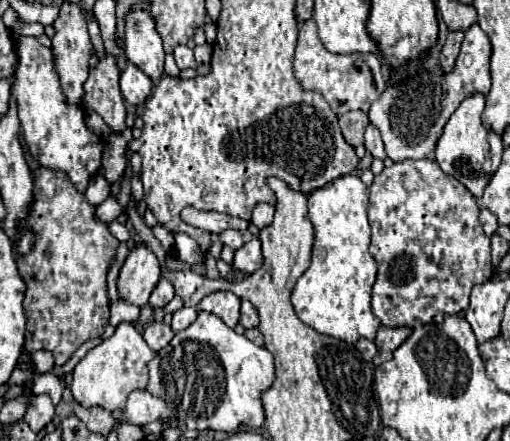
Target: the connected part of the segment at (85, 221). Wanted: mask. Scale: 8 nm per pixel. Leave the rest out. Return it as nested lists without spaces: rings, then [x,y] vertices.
[[[48,167],[34,169],[34,201],[30,203],[28,217],[22,227],[34,231],[34,247],[28,255],[16,259],[18,271],[26,283],[24,311],[28,317],[26,327],[26,345],[24,351],[32,354],[38,349],[52,351],[56,365],[64,365],[72,353],[88,339],[100,337],[104,333],[104,325],[110,319],[110,303],[106,293],[106,273],[118,249],[118,239],[112,237],[108,223],[96,217],[96,207],[84,199],[84,193],[76,191],[64,171],[54,171]]]

